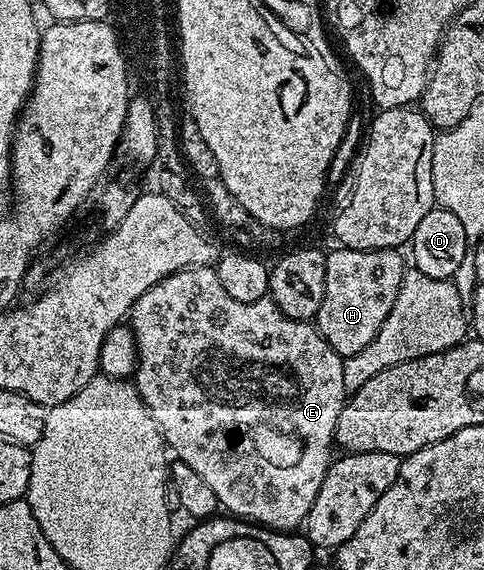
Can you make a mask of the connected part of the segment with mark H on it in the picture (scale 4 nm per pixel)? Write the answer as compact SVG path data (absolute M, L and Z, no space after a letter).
M336 248L325 253L325 290L323 303L319 303L315 324L326 343L344 359L363 351L363 347L367 347L367 343L375 339L379 327L383 327L383 319L387 319L395 303L397 288L401 286L407 272L407 261L406 258L404 261L400 257L397 249Z

